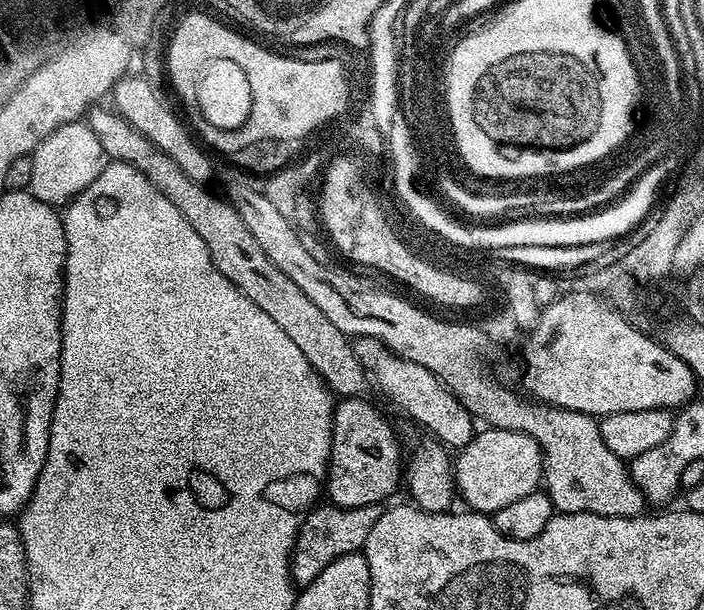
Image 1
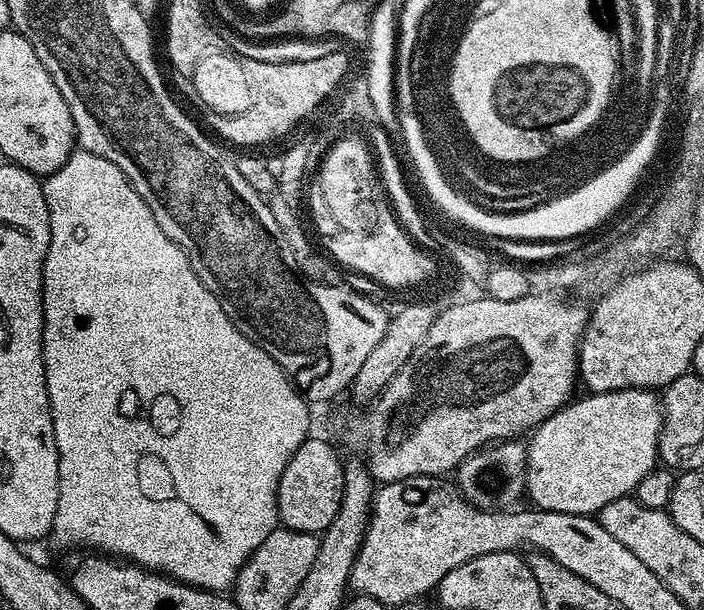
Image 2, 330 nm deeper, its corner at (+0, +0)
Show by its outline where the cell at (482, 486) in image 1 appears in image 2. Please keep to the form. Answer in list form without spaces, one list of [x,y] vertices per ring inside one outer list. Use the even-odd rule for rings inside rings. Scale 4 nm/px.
[[[623,388],[622,390],[614,390],[613,392],[594,392],[584,394],[584,397],[573,399],[571,402],[559,408],[550,418],[543,420],[541,424],[531,433],[530,439],[527,441],[528,465],[526,466],[526,496],[530,501],[533,500],[535,507],[541,512],[561,512],[562,514],[582,514],[583,516],[591,516],[599,514],[602,506],[606,506],[606,502],[614,502],[618,498],[635,493],[638,482],[642,482],[642,478],[646,478],[646,474],[650,474],[650,470],[657,467],[660,451],[658,450],[658,442],[660,441],[660,422],[662,419],[662,400],[655,391],[647,388]]]

